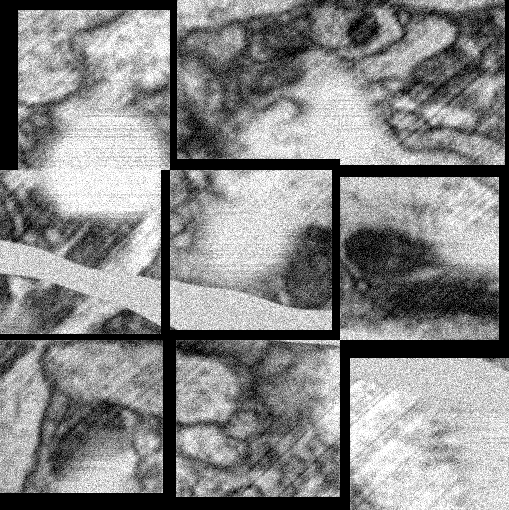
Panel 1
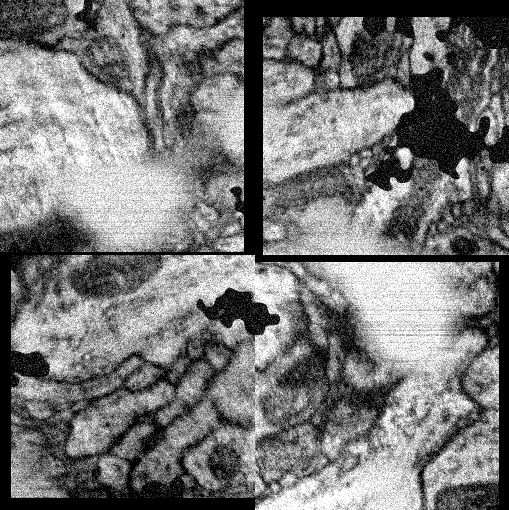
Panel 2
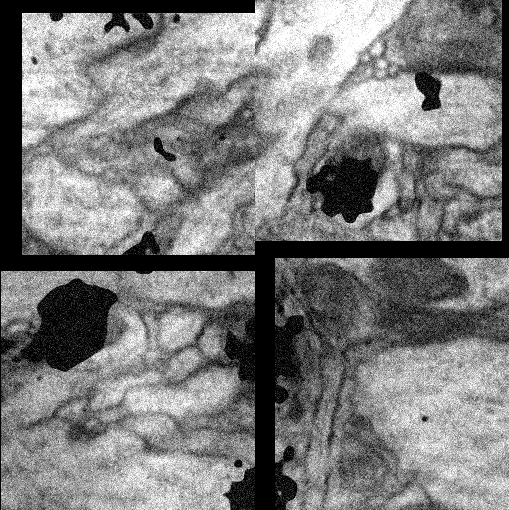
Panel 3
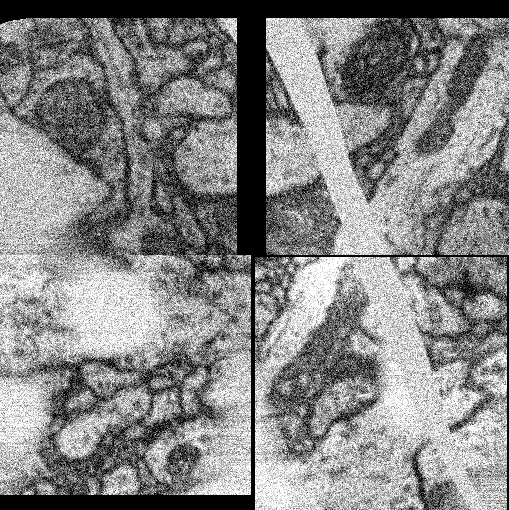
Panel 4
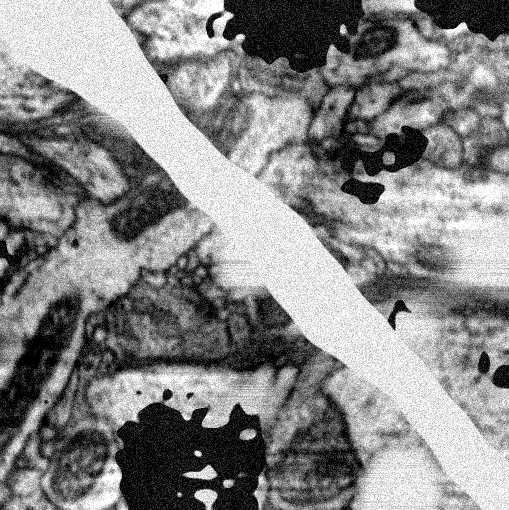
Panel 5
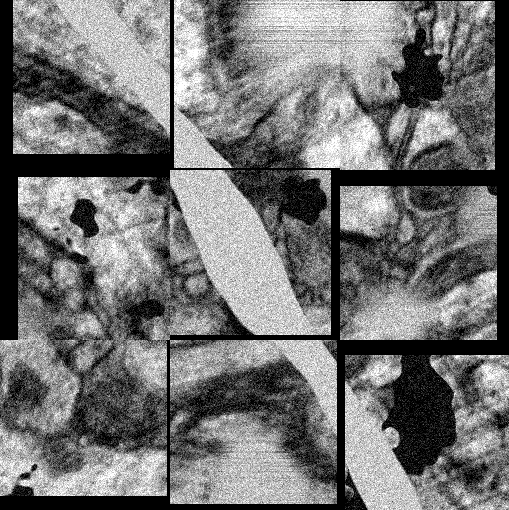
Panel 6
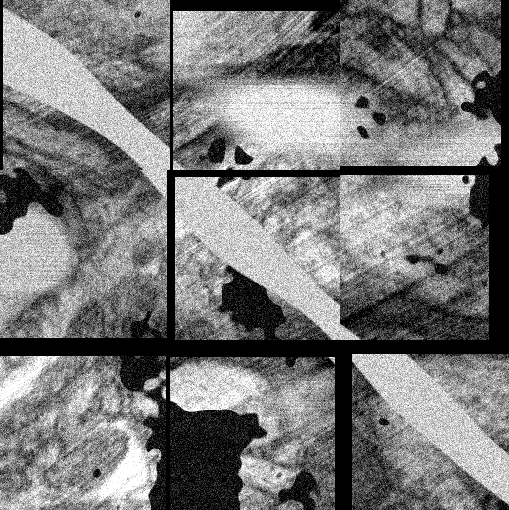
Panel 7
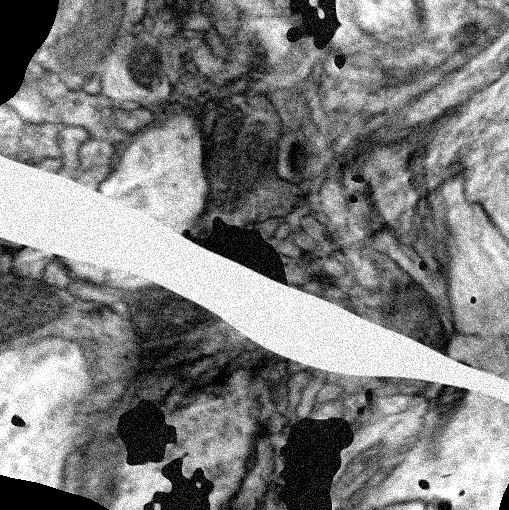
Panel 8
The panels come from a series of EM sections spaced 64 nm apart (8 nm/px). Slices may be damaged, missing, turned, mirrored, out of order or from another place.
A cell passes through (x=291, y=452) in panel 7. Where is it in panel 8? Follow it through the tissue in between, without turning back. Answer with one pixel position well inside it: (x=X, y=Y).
(x=54, y=275)

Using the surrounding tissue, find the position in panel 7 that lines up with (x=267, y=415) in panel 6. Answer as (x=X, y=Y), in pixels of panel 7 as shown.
(x=185, y=134)

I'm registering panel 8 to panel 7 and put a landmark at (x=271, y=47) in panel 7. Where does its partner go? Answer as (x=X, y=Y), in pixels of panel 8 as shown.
(x=460, y=324)

